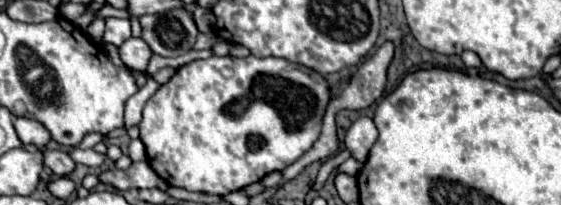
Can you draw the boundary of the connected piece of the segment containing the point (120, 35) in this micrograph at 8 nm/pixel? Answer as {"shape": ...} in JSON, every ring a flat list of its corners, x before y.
{"shape":[[107,18,105,32,103,32,103,44,121,46,129,36,131,36,131,24,129,24,129,20]]}

